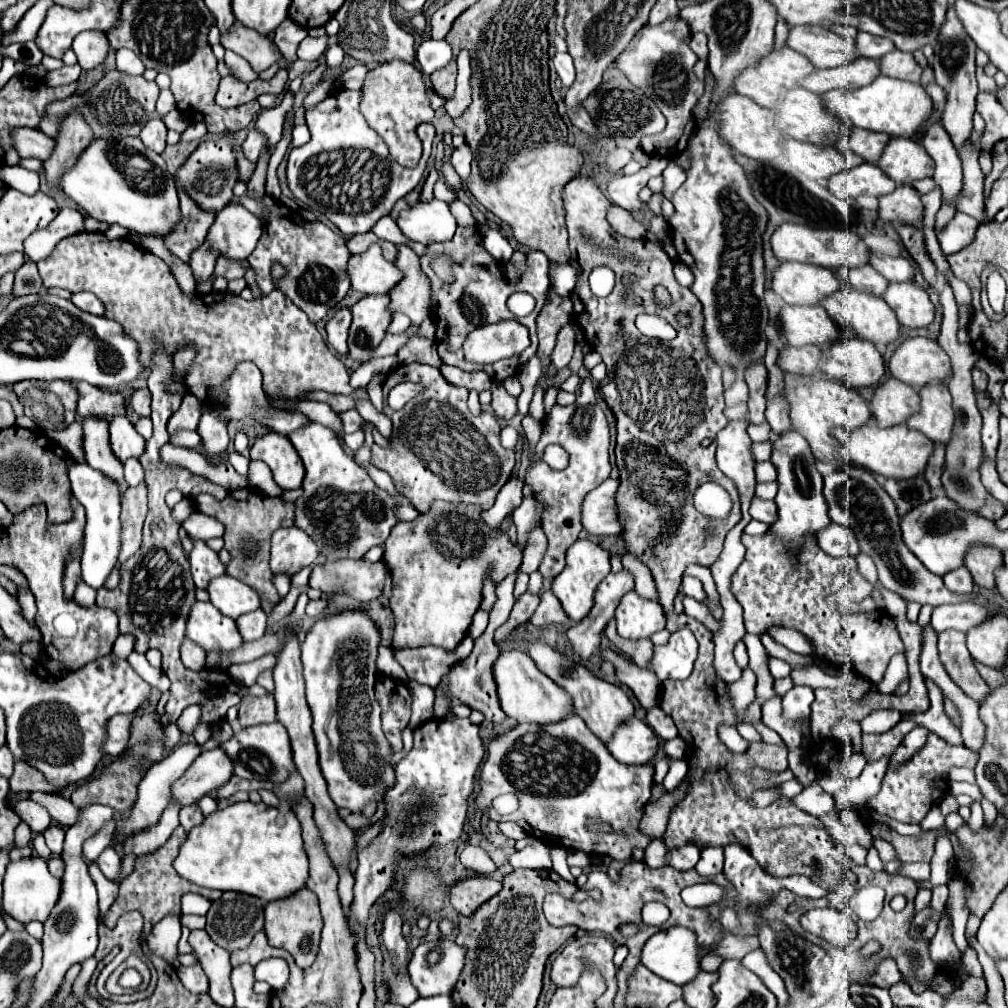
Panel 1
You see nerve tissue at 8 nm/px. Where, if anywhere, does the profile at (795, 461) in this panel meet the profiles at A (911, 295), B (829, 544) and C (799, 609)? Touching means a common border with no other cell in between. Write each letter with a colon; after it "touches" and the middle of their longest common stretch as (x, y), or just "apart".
A: apart
B: touches (823, 529)
C: touches (785, 545)

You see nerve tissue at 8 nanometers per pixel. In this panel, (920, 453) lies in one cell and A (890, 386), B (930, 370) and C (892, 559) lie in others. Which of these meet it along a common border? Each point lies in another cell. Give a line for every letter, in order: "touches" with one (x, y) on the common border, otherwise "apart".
A: touches (886, 427)
B: apart
C: touches (864, 468)

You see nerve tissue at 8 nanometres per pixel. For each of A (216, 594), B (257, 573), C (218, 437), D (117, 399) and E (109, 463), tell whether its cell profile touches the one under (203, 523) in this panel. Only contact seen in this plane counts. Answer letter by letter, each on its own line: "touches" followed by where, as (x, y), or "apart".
A: apart
B: touches (215, 518)
C: apart
D: apart
E: apart

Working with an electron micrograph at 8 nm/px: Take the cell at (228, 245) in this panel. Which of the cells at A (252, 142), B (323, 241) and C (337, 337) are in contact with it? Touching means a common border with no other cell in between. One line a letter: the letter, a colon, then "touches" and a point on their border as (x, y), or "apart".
A: apart
B: touches (260, 221)
C: apart

